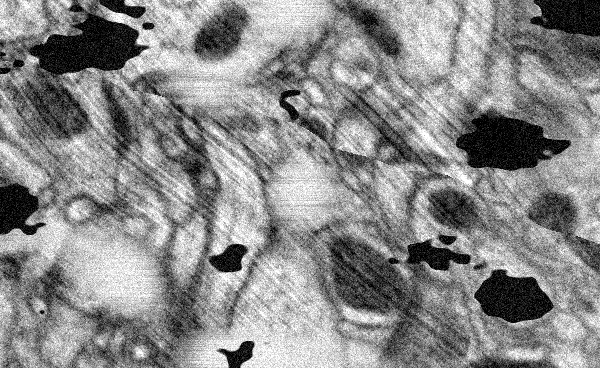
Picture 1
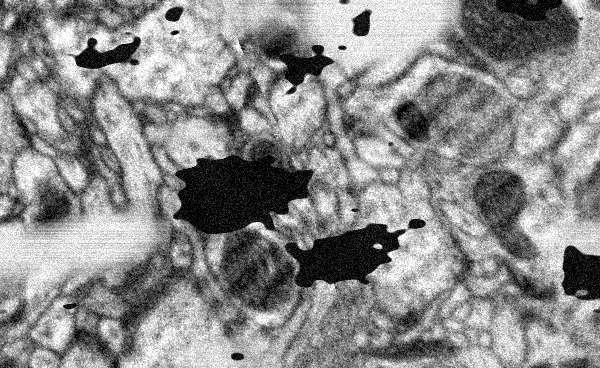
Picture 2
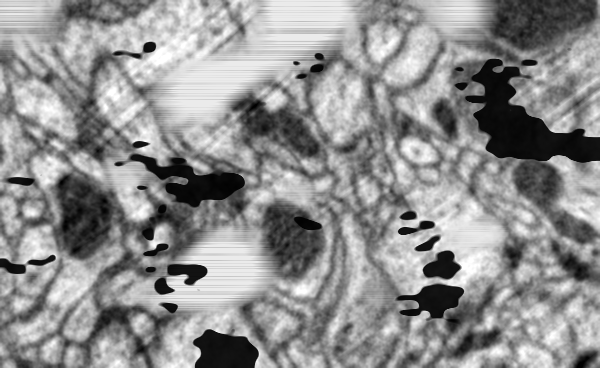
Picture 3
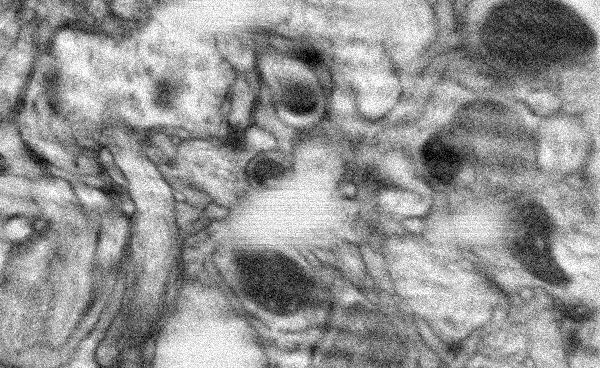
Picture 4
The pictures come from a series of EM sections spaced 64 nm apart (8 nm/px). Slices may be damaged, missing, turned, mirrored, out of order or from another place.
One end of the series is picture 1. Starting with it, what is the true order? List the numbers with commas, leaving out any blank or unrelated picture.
1, 4, 2, 3

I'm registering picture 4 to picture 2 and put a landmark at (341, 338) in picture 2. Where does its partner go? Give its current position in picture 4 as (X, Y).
(369, 334)

